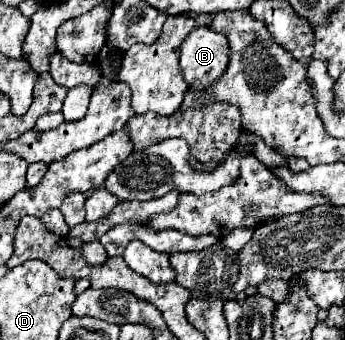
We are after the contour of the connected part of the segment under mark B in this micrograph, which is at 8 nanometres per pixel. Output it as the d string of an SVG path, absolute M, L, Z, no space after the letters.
M195 28L181 44L179 66L191 90L217 80L227 66L227 38L211 28Z

